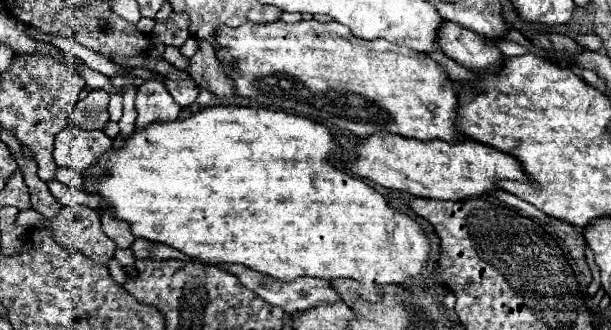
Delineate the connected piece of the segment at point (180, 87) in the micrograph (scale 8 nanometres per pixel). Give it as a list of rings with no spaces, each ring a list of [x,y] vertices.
[[[164,81],[168,93],[180,107],[188,107],[198,97],[198,85],[194,81]]]

